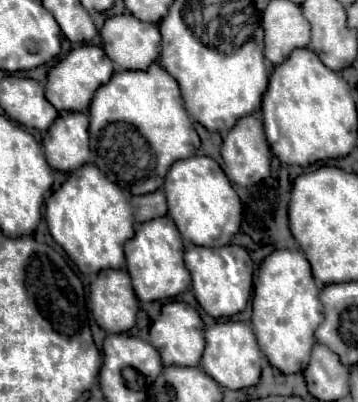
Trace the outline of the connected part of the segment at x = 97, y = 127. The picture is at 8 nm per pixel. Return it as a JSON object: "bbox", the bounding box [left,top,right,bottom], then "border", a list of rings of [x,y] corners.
{"bbox":[89,63,201,195],"border":[[[151,63],[147,71],[113,73],[111,81],[97,89],[89,117],[95,165],[113,183],[133,195],[161,189],[169,167],[179,159],[195,155],[201,145],[183,107],[179,83],[159,63]]]}

